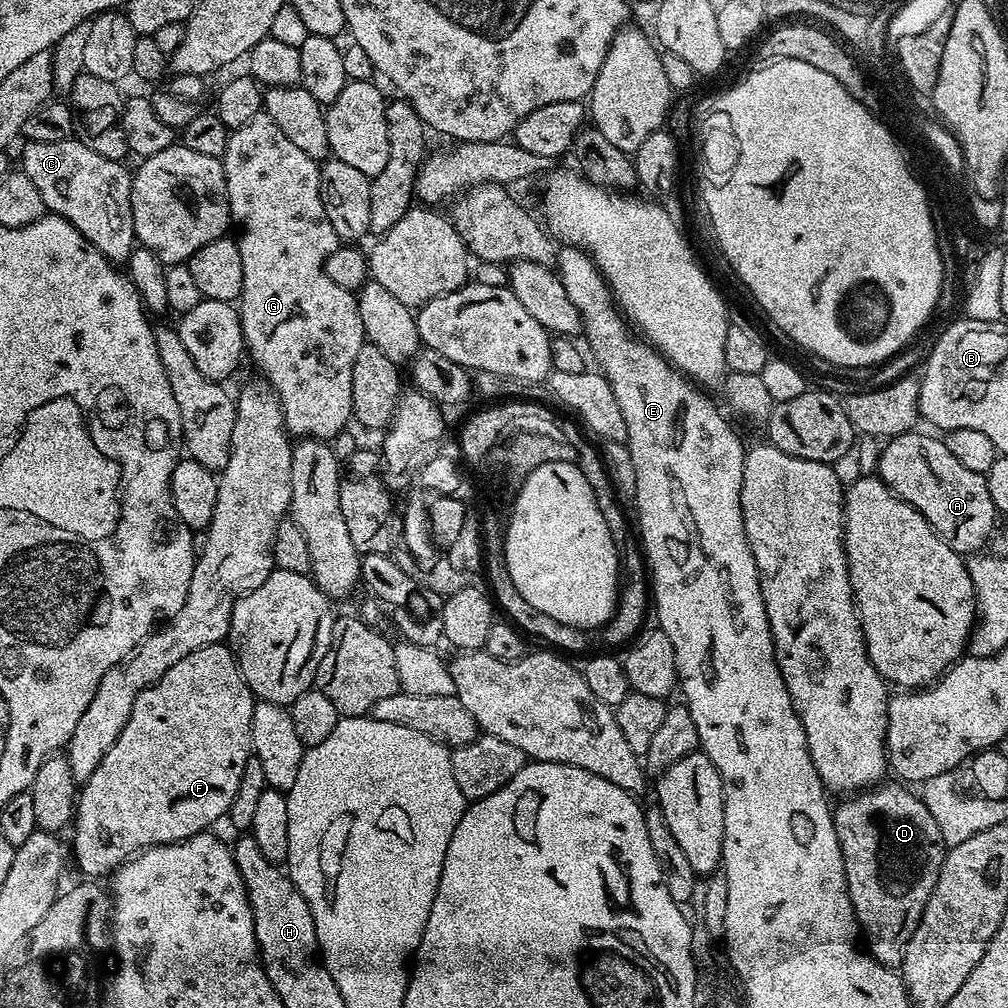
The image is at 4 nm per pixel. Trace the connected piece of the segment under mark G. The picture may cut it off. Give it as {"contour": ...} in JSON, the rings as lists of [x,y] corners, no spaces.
{"contour":[[[263,110],[254,118],[250,118],[250,122],[246,122],[246,126],[231,129],[222,163],[226,178],[226,190],[228,191],[228,211],[231,223],[234,225],[234,232],[235,228],[237,232],[237,234],[235,233],[235,242],[242,254],[242,290],[238,301],[238,311],[240,325],[244,331],[244,347],[247,355],[250,360],[252,356],[257,370],[265,376],[261,377],[280,399],[284,427],[288,429],[289,437],[331,442],[338,433],[349,427],[350,421],[353,419],[352,367],[358,350],[362,350],[362,346],[366,343],[366,337],[364,323],[360,317],[360,302],[357,293],[330,282],[330,274],[324,272],[324,264],[330,258],[330,254],[334,254],[334,250],[341,247],[342,241],[334,230],[334,226],[330,226],[330,218],[326,218],[326,210],[322,206],[320,164],[310,159],[303,150],[298,150],[298,146],[294,146],[294,142],[290,142],[290,138],[286,138],[286,134],[282,134],[282,130],[278,130],[277,124]]]}

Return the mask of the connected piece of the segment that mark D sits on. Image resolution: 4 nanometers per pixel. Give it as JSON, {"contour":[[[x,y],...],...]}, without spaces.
{"contour":[[[888,783],[841,799],[844,801],[835,805],[832,821],[844,859],[850,902],[854,906],[856,923],[862,929],[867,951],[879,964],[896,968],[904,960],[906,946],[918,926],[922,910],[926,910],[926,902],[930,902],[934,882],[938,882],[938,874],[942,870],[946,845],[938,830],[938,822],[934,822],[934,814],[926,810],[919,795],[915,791],[907,792],[899,788],[904,787],[899,783]]]}

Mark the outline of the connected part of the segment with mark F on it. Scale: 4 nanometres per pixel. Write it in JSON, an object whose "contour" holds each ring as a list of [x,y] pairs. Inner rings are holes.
{"contour":[[[221,642],[211,644],[205,648],[194,650],[194,654],[186,654],[186,658],[182,658],[182,662],[174,662],[174,666],[170,666],[170,670],[166,670],[166,674],[162,674],[162,678],[158,678],[149,688],[144,688],[138,694],[138,698],[134,698],[134,710],[130,710],[130,718],[126,722],[126,726],[122,726],[122,734],[118,734],[118,738],[114,742],[114,746],[110,746],[110,750],[106,750],[106,754],[102,758],[102,762],[98,766],[98,770],[94,770],[94,774],[90,774],[88,780],[83,781],[82,787],[79,789],[76,798],[76,815],[74,817],[74,829],[76,833],[72,836],[72,852],[76,855],[76,864],[80,867],[81,877],[84,878],[100,878],[96,876],[107,877],[109,874],[116,871],[125,860],[131,860],[133,856],[141,853],[146,848],[153,848],[159,844],[176,844],[180,840],[185,840],[191,836],[197,836],[200,832],[211,829],[211,824],[216,824],[221,819],[227,817],[230,806],[234,802],[234,794],[238,794],[238,786],[242,782],[242,770],[246,770],[246,762],[249,756],[253,755],[252,739],[250,738],[250,718],[252,717],[252,705],[254,697],[251,690],[248,689],[248,683],[244,681],[244,675],[240,673],[240,665],[236,662],[236,655],[232,652],[231,647],[227,643]]]}

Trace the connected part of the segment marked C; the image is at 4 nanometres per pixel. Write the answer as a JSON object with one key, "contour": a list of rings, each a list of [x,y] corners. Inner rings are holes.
{"contour":[[[69,138],[62,142],[34,142],[27,141],[25,148],[20,152],[19,167],[34,182],[38,194],[42,194],[42,202],[45,209],[53,216],[66,218],[90,242],[106,257],[113,262],[127,261],[136,244],[134,234],[134,218],[132,217],[132,172],[124,169],[125,166],[119,160],[107,160],[98,154],[98,150],[90,150],[90,146],[84,144],[83,139]]]}

